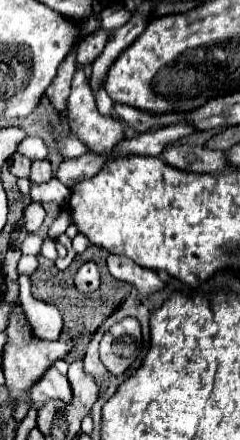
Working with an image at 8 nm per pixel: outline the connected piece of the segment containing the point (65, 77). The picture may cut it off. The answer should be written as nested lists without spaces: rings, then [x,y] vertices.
[[[72,51],[66,57],[66,61],[60,65],[54,83],[46,89],[50,103],[54,105],[54,109],[58,109],[60,115],[64,115],[64,111],[66,111],[66,101],[70,97],[70,81],[72,81],[72,75],[74,75],[76,69],[78,67],[76,67],[76,61],[74,61],[74,51]]]

